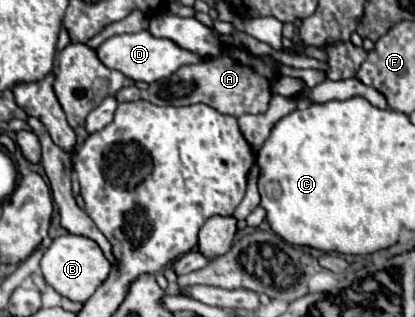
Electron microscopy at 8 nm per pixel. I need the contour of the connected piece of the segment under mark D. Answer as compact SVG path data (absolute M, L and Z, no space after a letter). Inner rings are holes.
M141 30L137 34L119 34L119 36L107 38L97 48L97 56L107 68L119 70L127 78L131 78L135 82L147 82L147 84L171 76L183 64L199 64L201 62L201 58L197 54L179 48L175 42L171 42L167 38L155 38L147 30Z

